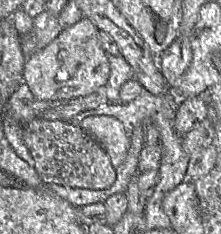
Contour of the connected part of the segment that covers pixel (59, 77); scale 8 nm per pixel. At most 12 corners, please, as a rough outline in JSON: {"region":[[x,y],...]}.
{"region":[[83,17],[25,61],[37,100],[106,85],[110,64]]}

